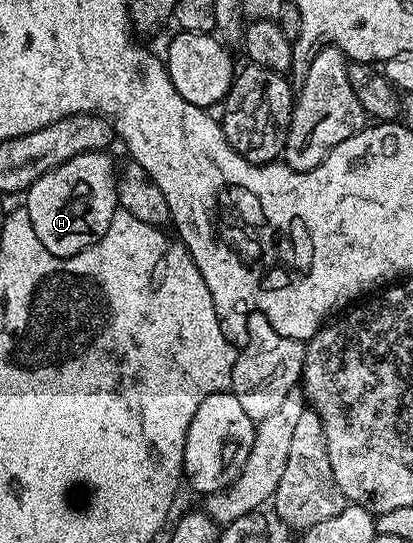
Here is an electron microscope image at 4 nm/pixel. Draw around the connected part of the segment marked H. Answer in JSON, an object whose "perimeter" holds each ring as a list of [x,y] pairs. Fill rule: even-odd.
{"perimeter":[[[109,151],[85,152],[76,154],[68,162],[56,166],[48,174],[44,174],[24,193],[24,207],[26,213],[32,218],[32,230],[34,236],[40,238],[44,250],[59,258],[73,258],[81,249],[92,246],[105,234],[112,222],[115,212],[119,211],[118,206],[118,181],[116,175],[116,164],[110,157]]]}

